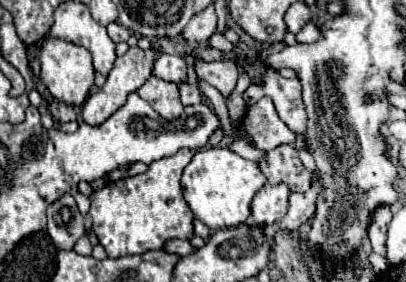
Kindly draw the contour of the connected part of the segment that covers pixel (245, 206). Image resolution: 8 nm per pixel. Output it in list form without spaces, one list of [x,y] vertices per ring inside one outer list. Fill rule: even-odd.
[[[207,147],[199,149],[183,169],[181,189],[195,219],[203,221],[211,229],[223,229],[237,227],[249,219],[253,195],[265,185],[265,181],[267,179],[255,161],[243,159],[225,147]]]

